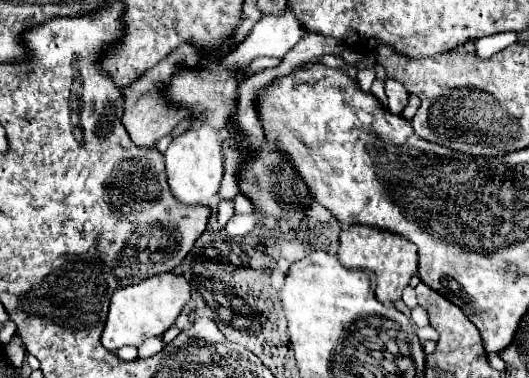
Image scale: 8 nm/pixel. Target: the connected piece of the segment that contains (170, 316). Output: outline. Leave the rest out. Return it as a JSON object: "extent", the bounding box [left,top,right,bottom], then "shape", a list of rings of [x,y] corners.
{"extent":[102,272,190,352],"shape":[[[176,272],[154,274],[138,284],[118,288],[110,300],[110,312],[102,332],[102,344],[110,352],[116,352],[118,348],[128,344],[140,346],[146,338],[164,334],[170,326],[174,326],[176,318],[180,316],[180,312],[188,302],[190,302],[190,284],[182,274]]]}

